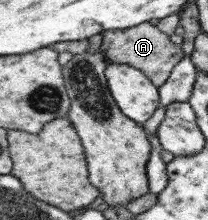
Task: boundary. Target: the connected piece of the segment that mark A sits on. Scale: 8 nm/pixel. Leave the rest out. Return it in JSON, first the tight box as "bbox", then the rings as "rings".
{"bbox":[99,22,184,87],"rings":[[[148,22],[125,29],[103,31],[99,52],[104,54],[104,60],[108,63],[127,64],[131,68],[140,70],[156,87],[165,82],[171,69],[184,56],[182,49],[169,41],[169,36]]]}

